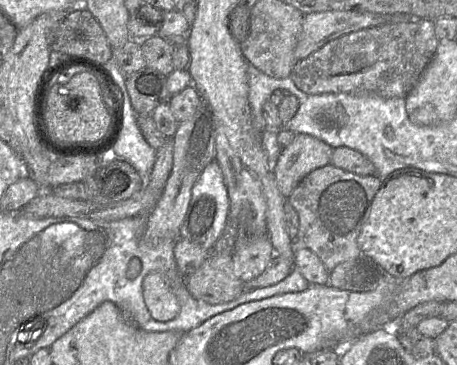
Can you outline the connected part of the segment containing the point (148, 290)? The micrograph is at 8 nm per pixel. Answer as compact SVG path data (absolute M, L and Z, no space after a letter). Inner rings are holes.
M156 272L148 274L142 289L145 304L154 319L165 322L178 316L180 304L164 275Z

